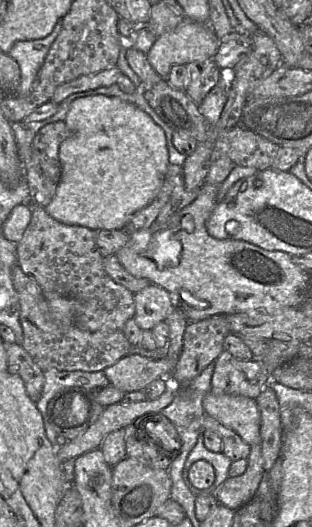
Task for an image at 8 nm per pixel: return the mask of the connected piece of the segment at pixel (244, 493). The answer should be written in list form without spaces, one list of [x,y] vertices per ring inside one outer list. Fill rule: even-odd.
[[[261,444],[251,446],[246,471],[238,476],[227,478],[214,491],[218,503],[231,510],[237,510],[250,501],[264,475]]]

